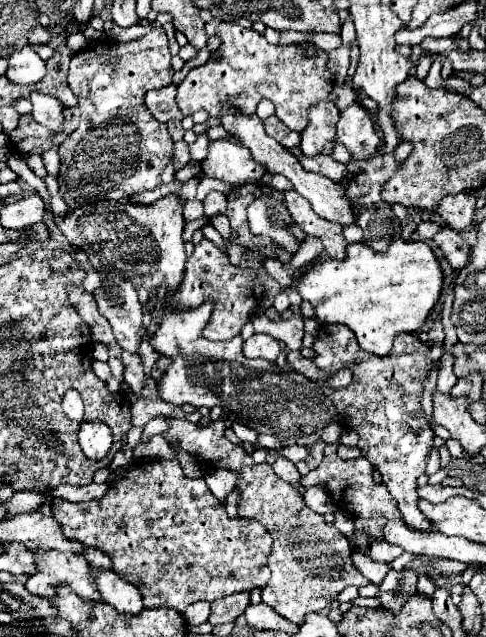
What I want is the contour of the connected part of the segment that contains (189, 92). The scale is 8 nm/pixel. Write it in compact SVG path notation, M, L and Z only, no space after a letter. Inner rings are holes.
M222 22L218 26L218 36L222 38L218 60L210 58L206 64L192 68L176 86L176 102L182 114L188 116L198 110L206 110L210 116L218 116L224 100L244 114L254 114L258 102L266 98L276 106L276 116L286 128L302 132L308 124L308 110L332 92L332 76L326 68L326 56L302 58L294 44L272 46L256 30L240 28L234 22Z

